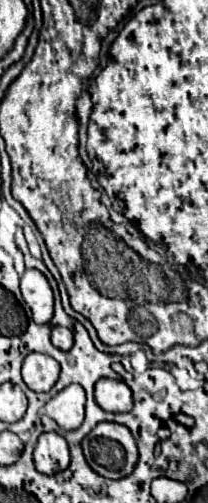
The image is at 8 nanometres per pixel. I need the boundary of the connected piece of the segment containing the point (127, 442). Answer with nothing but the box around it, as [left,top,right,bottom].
[83,423,137,479]

